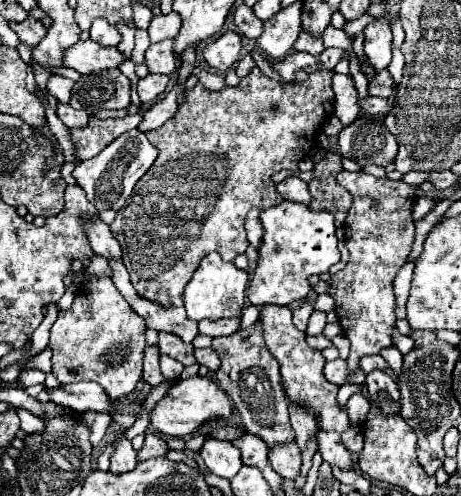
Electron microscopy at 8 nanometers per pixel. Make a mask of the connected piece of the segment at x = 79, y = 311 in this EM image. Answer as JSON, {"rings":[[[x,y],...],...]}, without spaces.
{"rings":[[[91,275],[87,281],[99,281],[91,285],[91,289],[83,289],[83,285],[77,289],[73,305],[69,311],[63,311],[57,315],[57,321],[51,327],[51,341],[49,347],[53,351],[53,375],[59,383],[75,383],[75,381],[95,381],[99,383],[105,393],[109,393],[111,399],[119,401],[121,397],[135,391],[137,383],[143,375],[143,349],[145,349],[145,321],[129,307],[129,303],[123,299],[123,295],[117,289],[107,289],[113,285],[109,277],[95,277]]]}

